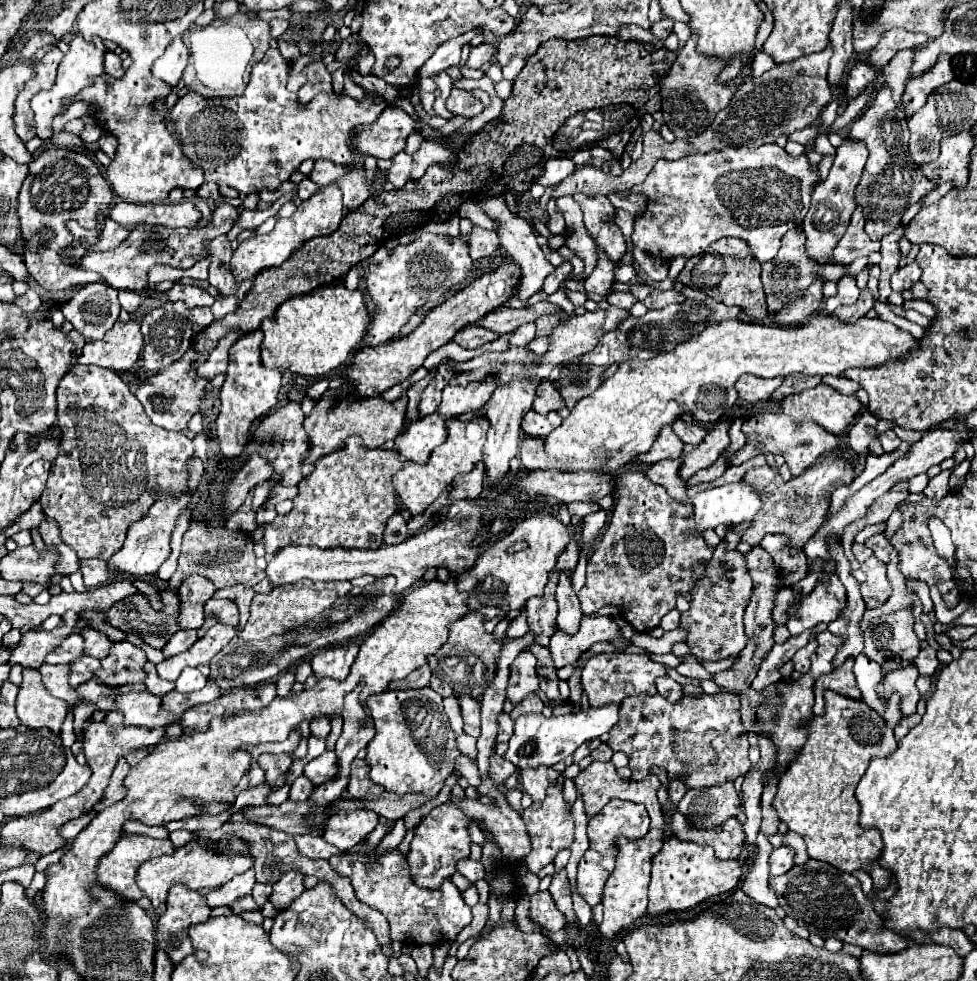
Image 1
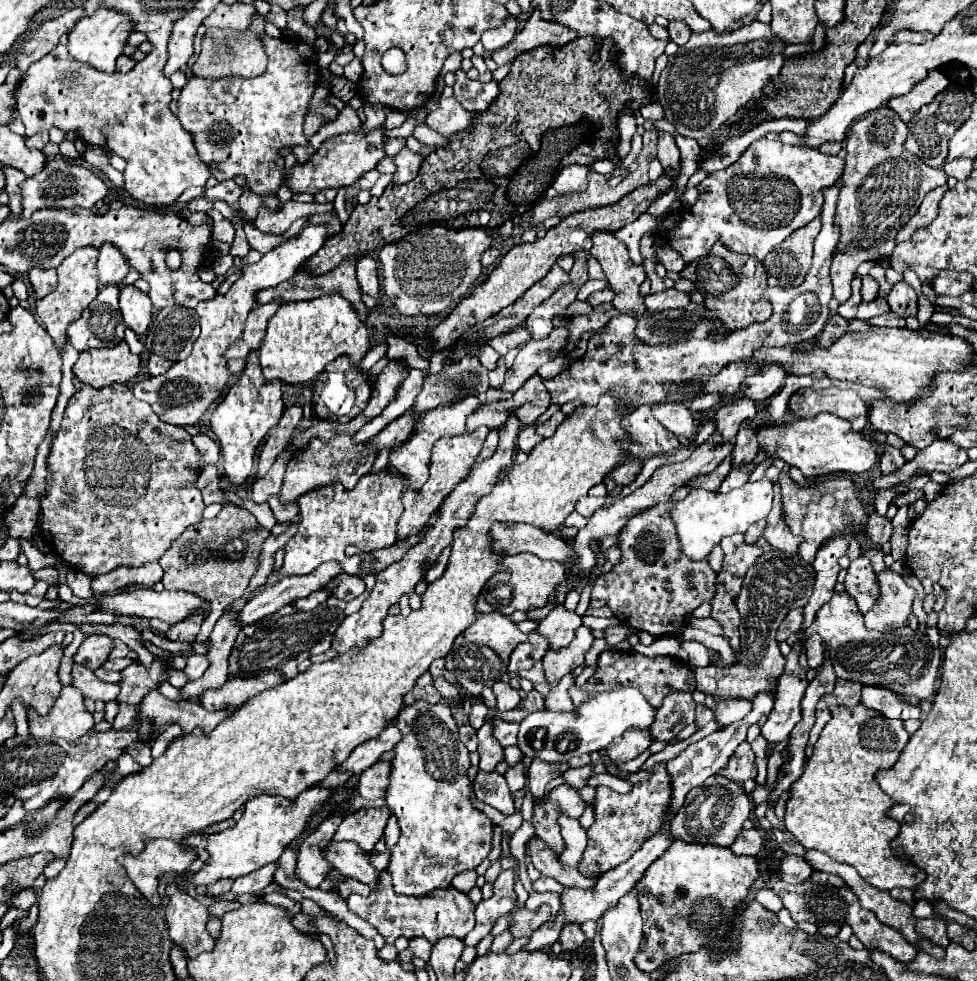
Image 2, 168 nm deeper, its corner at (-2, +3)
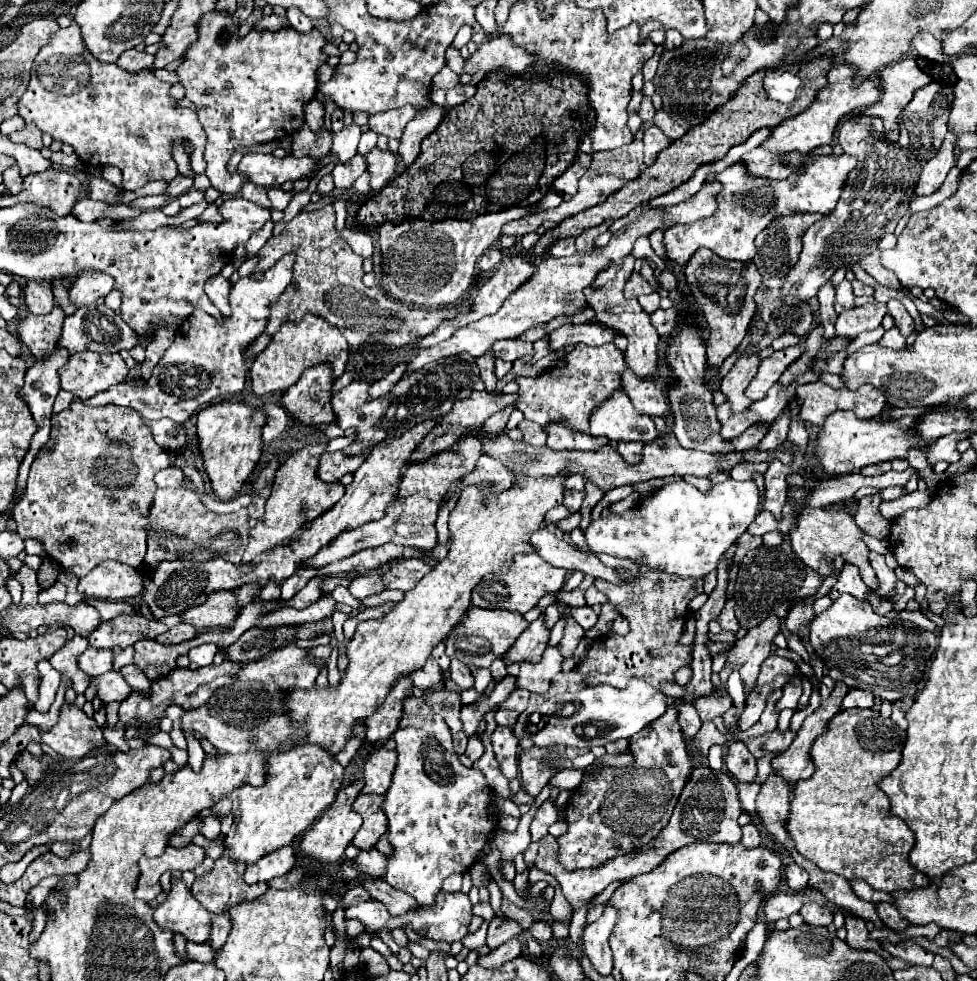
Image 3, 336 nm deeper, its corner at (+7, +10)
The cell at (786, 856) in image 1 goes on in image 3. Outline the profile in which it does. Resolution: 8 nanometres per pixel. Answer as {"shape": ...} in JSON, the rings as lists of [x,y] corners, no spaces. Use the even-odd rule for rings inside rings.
{"shape":[[[795,862],[787,864],[783,872],[785,872],[785,884],[789,886],[789,890],[799,892],[799,890],[803,890],[803,888],[807,886],[809,874],[807,874],[807,870],[803,870],[801,866],[797,866]]]}

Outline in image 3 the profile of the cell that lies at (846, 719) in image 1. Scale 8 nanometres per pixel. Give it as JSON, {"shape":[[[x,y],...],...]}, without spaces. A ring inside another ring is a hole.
{"shape":[[[871,708],[841,710],[839,714],[835,714],[835,718],[829,720],[827,732],[813,742],[811,760],[815,764],[815,772],[811,778],[799,780],[791,790],[791,812],[787,816],[785,830],[795,842],[795,848],[805,858],[813,860],[821,870],[835,872],[847,880],[865,880],[871,888],[885,892],[921,888],[929,884],[927,874],[919,872],[909,862],[909,850],[913,848],[911,830],[901,818],[889,816],[887,822],[889,800],[877,786],[879,778],[895,770],[895,766],[899,764],[903,742],[905,732],[891,718],[883,718],[877,710]]]}

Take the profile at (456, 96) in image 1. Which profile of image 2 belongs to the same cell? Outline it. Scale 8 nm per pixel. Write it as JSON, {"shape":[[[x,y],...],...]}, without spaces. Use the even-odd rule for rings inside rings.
{"shape":[[[442,97],[440,107],[426,117],[426,125],[444,137],[464,131],[470,125],[470,121],[472,121],[472,113],[464,111],[464,107],[454,97],[450,99]]]}

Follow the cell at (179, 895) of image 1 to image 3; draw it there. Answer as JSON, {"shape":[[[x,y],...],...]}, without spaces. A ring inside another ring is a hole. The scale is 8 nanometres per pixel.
{"shape":[[[181,878],[171,880],[171,892],[155,910],[155,922],[161,930],[179,932],[191,942],[205,942],[211,930],[209,910],[191,896]]]}

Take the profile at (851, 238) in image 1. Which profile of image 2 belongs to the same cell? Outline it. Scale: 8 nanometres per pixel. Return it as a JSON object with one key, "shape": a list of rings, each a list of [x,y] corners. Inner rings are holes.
{"shape":[[[888,241],[884,243],[880,249],[870,249],[870,251],[860,251],[860,249],[852,249],[848,253],[836,255],[832,259],[832,267],[830,267],[830,279],[832,279],[832,287],[834,287],[834,297],[838,299],[838,303],[848,301],[850,295],[850,283],[856,277],[856,269],[860,263],[874,259],[878,255],[892,255],[894,243]]]}

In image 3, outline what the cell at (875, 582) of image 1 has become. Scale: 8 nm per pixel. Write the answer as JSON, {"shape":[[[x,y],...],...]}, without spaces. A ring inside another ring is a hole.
{"shape":[[[845,564],[839,578],[837,578],[837,584],[833,586],[831,590],[831,598],[839,598],[843,592],[849,592],[851,596],[855,596],[857,600],[867,600],[867,586],[865,582],[861,580],[859,576],[859,570],[855,570],[853,564]]]}

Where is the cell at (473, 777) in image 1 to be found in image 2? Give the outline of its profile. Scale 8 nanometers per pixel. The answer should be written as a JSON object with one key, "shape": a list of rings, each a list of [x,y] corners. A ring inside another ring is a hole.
{"shape":[[[478,771],[476,779],[474,779],[474,793],[480,801],[498,809],[504,815],[512,815],[516,811],[516,807],[512,805],[512,795],[504,781],[504,775],[500,775],[496,771],[492,771],[492,773]]]}

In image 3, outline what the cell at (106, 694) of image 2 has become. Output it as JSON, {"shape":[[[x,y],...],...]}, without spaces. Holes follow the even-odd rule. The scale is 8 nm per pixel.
{"shape":[[[115,670],[107,672],[107,674],[101,674],[101,676],[95,676],[91,678],[89,686],[95,686],[97,688],[97,698],[103,700],[103,704],[107,702],[121,702],[123,698],[127,698],[127,694],[131,692],[131,686],[123,680],[123,676]]]}

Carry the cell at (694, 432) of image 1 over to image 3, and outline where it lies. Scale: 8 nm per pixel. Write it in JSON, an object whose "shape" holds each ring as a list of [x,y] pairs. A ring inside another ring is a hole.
{"shape":[[[625,370],[623,390],[639,412],[647,416],[661,416],[661,418],[669,414],[669,400],[663,394],[663,390],[655,386],[653,380],[641,380],[631,370]]]}

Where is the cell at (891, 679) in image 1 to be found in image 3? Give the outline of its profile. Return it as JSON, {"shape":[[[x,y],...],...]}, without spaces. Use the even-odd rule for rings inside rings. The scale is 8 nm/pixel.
{"shape":[[[851,688],[849,694],[843,698],[841,710],[845,710],[845,708],[871,708],[873,704],[875,704],[875,696],[871,692]]]}

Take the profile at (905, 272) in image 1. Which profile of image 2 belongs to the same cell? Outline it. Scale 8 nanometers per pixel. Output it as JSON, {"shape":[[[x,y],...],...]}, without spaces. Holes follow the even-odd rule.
{"shape":[[[896,283],[892,293],[888,295],[888,305],[900,317],[916,315],[916,291],[908,283]]]}

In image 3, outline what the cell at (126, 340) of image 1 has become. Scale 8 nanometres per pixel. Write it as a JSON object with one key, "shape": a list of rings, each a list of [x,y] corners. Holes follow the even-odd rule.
{"shape":[[[85,350],[73,354],[67,366],[59,370],[59,376],[63,390],[89,400],[95,394],[121,384],[127,378],[127,372],[129,368],[119,354],[95,354]]]}

